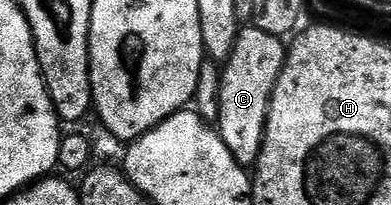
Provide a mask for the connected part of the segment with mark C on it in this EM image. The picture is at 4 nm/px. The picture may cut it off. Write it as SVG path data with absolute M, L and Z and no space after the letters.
M251 23L239 28L232 55L221 70L216 128L228 151L232 151L232 159L244 167L253 166L262 150L270 96L276 87L276 79L280 79L287 52L288 45L283 38L268 35L268 31L260 31Z

